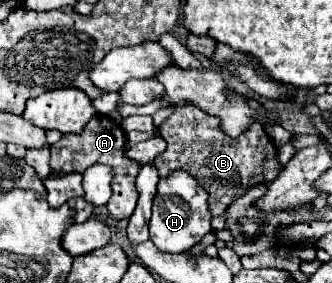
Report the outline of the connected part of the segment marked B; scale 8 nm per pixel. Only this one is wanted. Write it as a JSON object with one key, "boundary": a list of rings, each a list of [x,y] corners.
{"boundary":[[[185,104],[159,126],[159,134],[167,142],[167,150],[155,158],[159,178],[167,178],[173,170],[191,174],[207,190],[213,216],[221,216],[233,200],[241,198],[257,184],[269,184],[283,170],[277,158],[277,148],[261,124],[253,124],[249,132],[239,138],[227,138],[227,134],[219,130],[219,118]]]}

